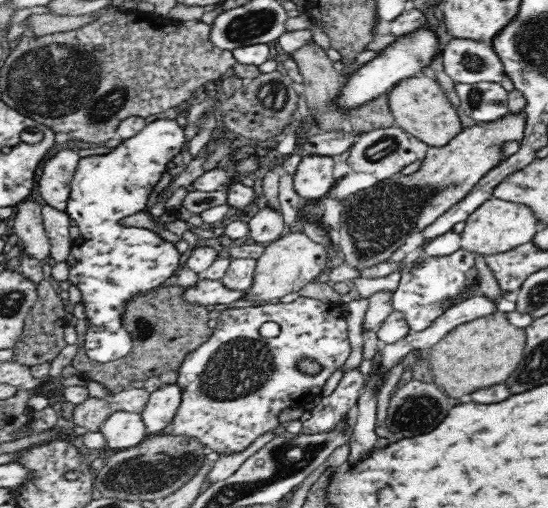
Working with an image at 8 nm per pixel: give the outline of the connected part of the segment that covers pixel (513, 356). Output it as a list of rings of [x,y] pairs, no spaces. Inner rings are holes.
[[[496,310],[487,316],[479,317],[474,321],[461,323],[442,336],[430,349],[428,349],[427,362],[434,375],[436,386],[444,389],[450,397],[462,397],[466,393],[472,393],[480,387],[490,387],[496,383],[502,383],[522,361],[527,337],[524,328],[516,327],[508,320],[506,312]]]

